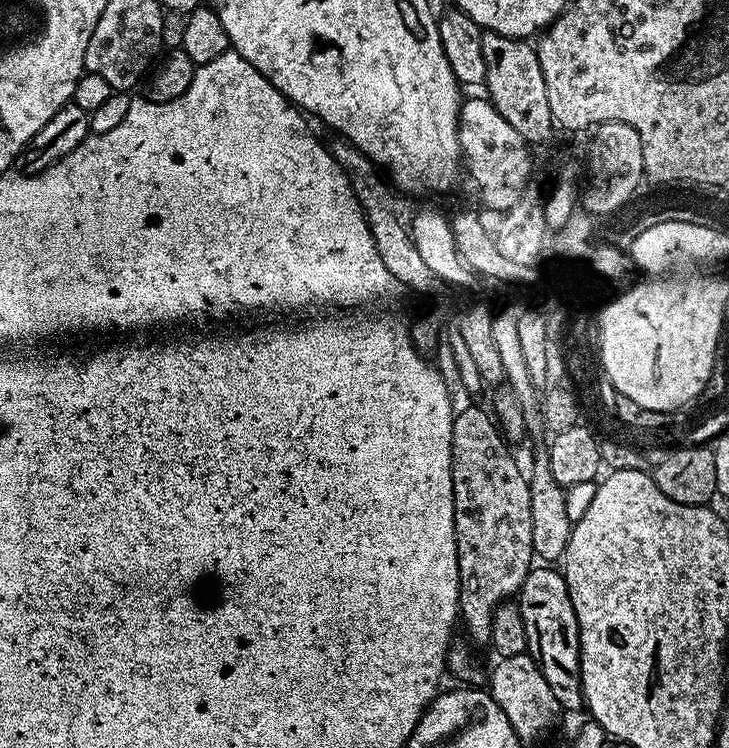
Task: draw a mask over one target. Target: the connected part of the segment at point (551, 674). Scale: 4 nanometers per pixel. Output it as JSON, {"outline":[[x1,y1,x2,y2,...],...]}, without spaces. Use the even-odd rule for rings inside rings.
{"outline":[[536,566,528,573,524,584,518,593,518,603,522,610,522,618,526,622,526,638,528,639,527,653,532,656,534,662,540,665,542,674,554,690,554,695,560,703,561,709,576,712,585,707,584,688,580,685,580,631,578,630,578,618,574,614,574,606,570,602,570,590,564,581,563,571,556,572,552,566]]}

